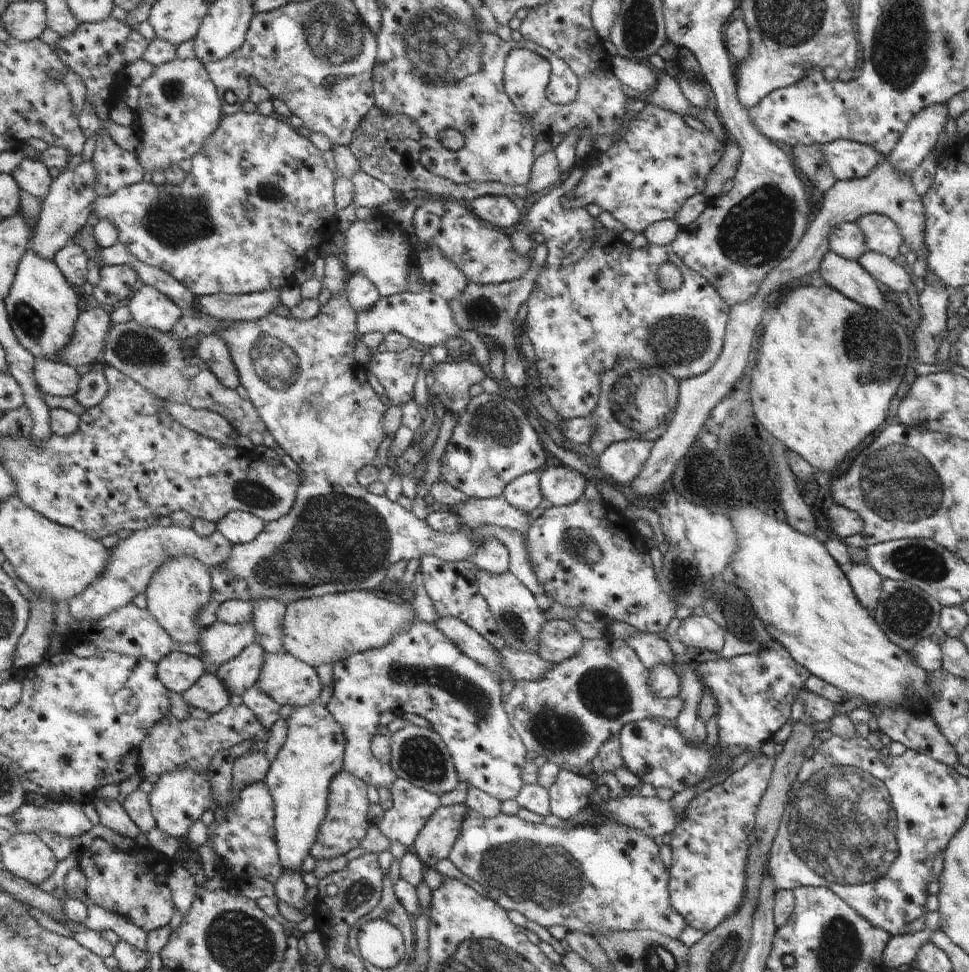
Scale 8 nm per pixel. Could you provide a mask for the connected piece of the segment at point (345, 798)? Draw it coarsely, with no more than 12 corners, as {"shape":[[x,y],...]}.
{"shape":[[347,772],[331,784],[329,814],[311,856],[341,858],[369,826],[367,782]]}

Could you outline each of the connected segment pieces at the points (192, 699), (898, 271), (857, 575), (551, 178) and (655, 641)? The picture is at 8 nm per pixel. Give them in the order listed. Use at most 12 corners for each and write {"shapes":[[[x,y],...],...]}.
{"shapes":[[[205,674],[183,694],[187,706],[211,716],[231,706],[217,674]],[[863,252],[857,264],[895,294],[911,280],[901,266],[879,252]],[[867,562],[845,568],[857,602],[873,616],[883,576]],[[553,136],[553,150],[537,158],[529,190],[541,192],[561,180],[555,148],[563,140]],[[637,632],[625,640],[647,670],[671,666],[673,652],[657,634]]]}

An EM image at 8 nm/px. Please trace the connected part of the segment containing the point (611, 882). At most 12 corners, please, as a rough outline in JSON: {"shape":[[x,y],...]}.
{"shape":[[467,808],[449,860],[507,912],[679,940],[659,842]]}

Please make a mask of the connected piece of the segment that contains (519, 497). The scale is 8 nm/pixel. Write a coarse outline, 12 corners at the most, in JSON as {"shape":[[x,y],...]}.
{"shape":[[525,474],[503,496],[519,510],[533,512],[545,498],[541,474]]}

